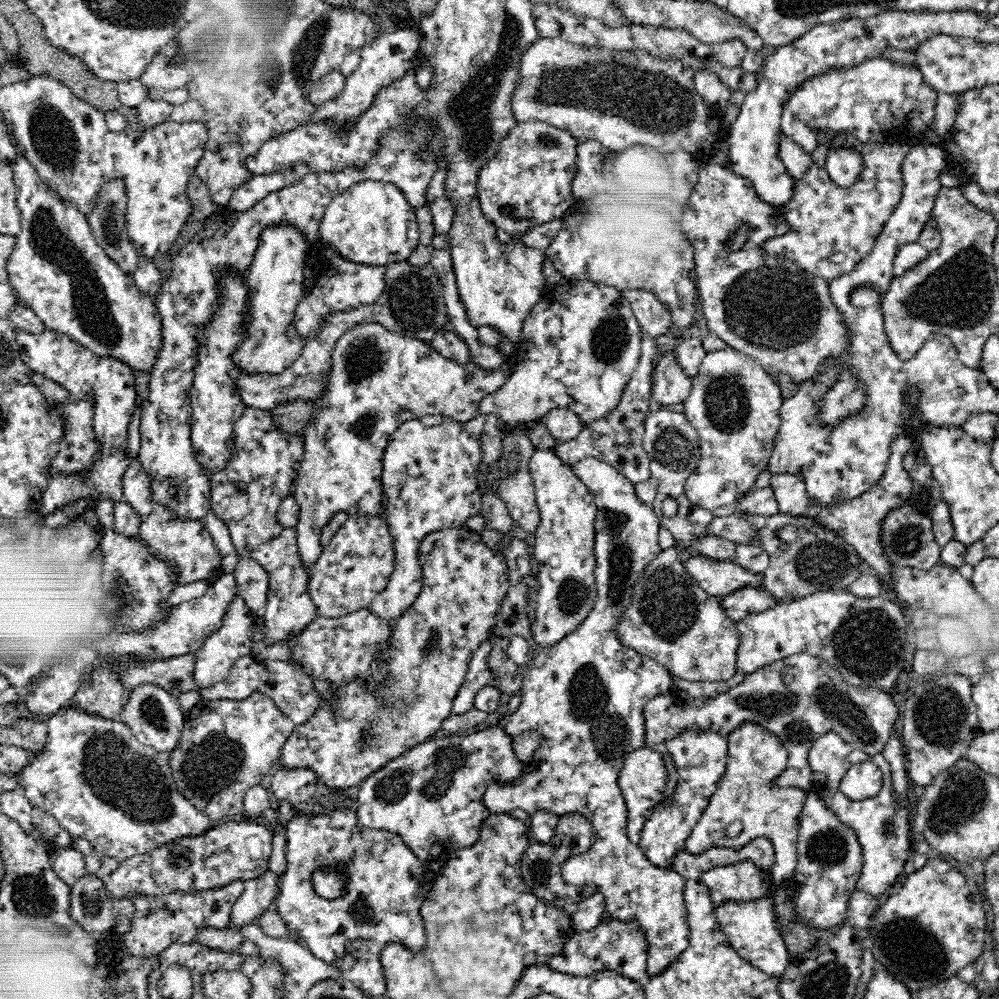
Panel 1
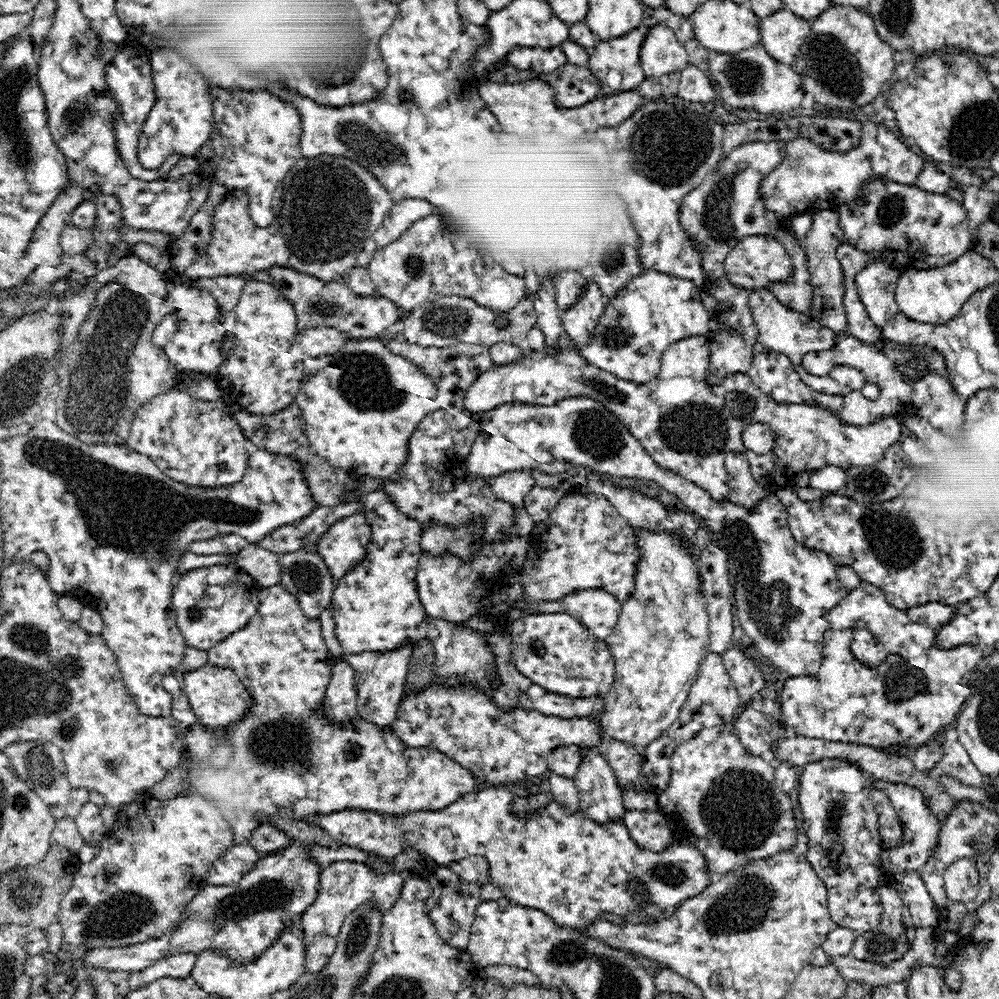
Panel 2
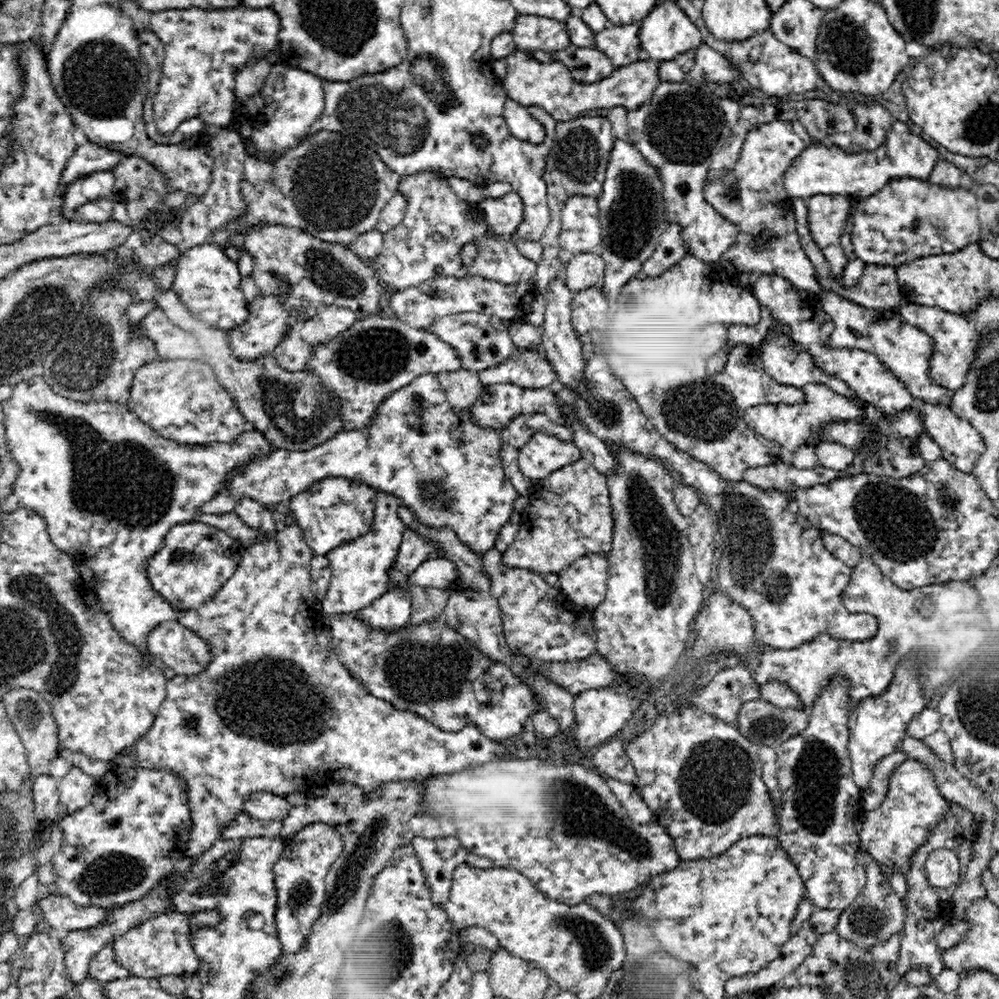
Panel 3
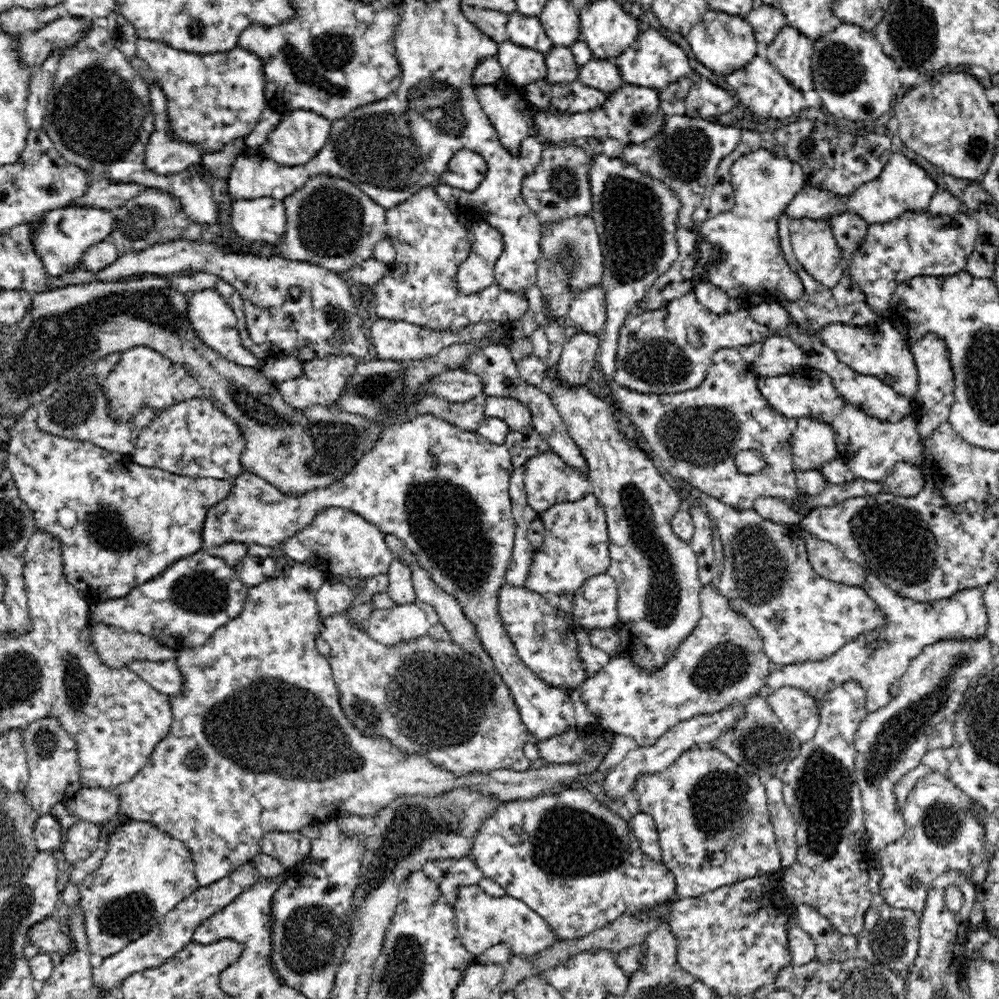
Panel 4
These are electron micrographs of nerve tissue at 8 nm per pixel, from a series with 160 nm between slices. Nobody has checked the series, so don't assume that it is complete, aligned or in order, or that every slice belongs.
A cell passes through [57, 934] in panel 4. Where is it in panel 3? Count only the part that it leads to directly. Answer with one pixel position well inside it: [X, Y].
[64, 915]

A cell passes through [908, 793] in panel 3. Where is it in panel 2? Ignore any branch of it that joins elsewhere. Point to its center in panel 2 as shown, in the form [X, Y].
[921, 829]

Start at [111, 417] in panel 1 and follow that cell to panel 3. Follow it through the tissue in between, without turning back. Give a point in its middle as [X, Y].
[300, 874]

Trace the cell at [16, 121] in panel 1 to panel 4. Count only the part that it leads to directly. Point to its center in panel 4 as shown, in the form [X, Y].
[146, 874]

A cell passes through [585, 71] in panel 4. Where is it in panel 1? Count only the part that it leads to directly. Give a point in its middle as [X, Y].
[941, 589]

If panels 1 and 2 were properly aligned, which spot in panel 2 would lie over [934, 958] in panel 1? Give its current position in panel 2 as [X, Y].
[987, 103]

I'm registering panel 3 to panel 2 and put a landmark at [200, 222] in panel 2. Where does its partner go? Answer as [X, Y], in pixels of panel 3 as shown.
[211, 189]

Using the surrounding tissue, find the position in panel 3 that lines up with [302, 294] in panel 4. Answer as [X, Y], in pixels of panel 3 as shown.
[304, 260]

